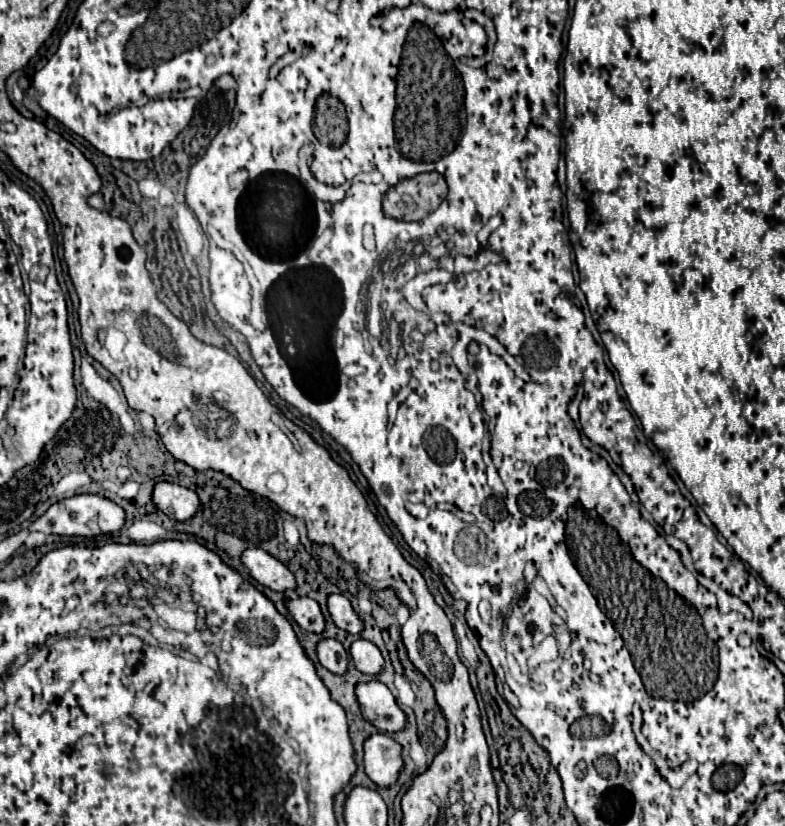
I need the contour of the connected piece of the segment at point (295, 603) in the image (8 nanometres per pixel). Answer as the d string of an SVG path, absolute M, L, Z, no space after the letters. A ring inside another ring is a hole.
M286 597L284 605L290 613L290 617L304 629L312 633L324 631L324 617L320 611L320 605L310 597Z

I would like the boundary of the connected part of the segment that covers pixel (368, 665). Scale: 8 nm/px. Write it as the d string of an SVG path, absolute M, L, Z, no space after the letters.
M356 639L350 649L348 649L352 661L354 661L354 667L362 673L370 673L370 675L376 675L382 671L382 665L384 665L384 659L380 655L380 649L366 641L366 639Z

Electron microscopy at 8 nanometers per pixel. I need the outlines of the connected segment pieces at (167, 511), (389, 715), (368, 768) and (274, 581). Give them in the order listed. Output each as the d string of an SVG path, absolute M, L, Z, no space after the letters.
M158 481L154 485L152 501L164 515L168 515L170 519L176 517L176 521L190 519L200 507L200 499L194 491L168 481Z
M380 681L356 683L356 701L360 703L362 715L370 721L378 731L400 731L406 725L406 715L396 705L390 689Z
M386 733L364 739L364 771L378 787L396 783L402 771L402 747Z
M248 547L242 553L240 561L246 567L246 571L260 585L266 585L266 587L270 587L274 591L282 591L282 593L296 587L294 575L288 571L288 567L260 547Z

